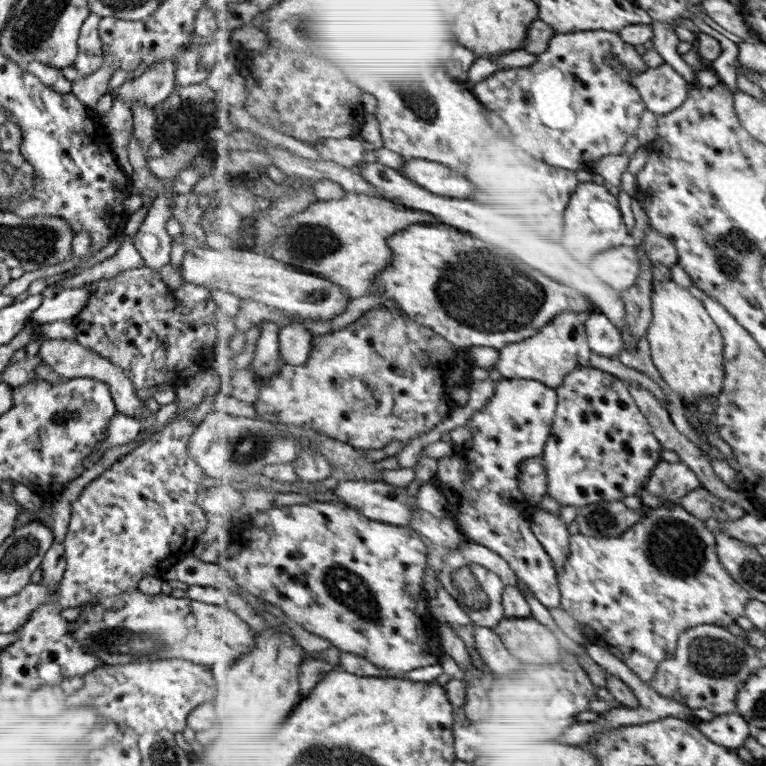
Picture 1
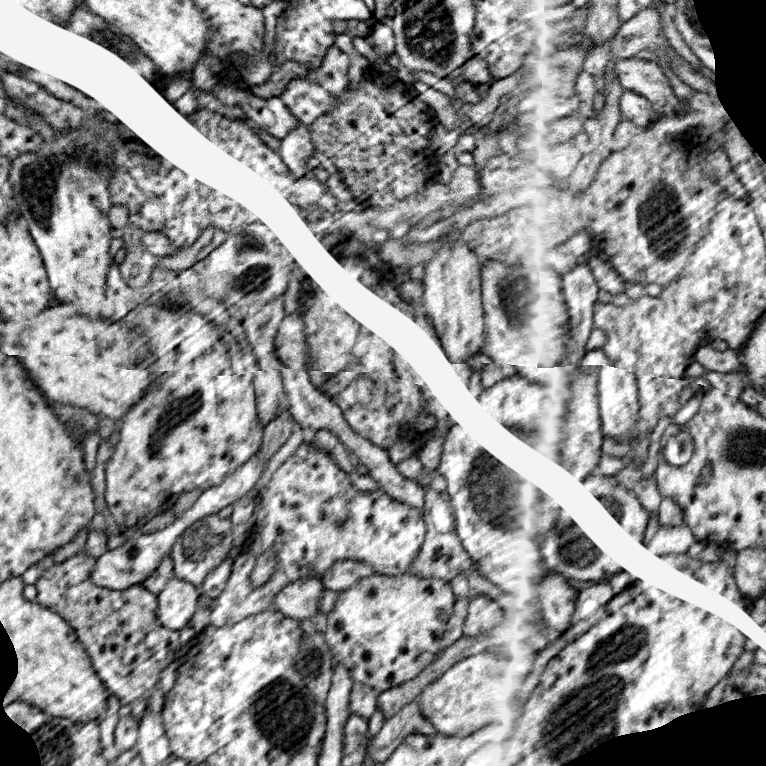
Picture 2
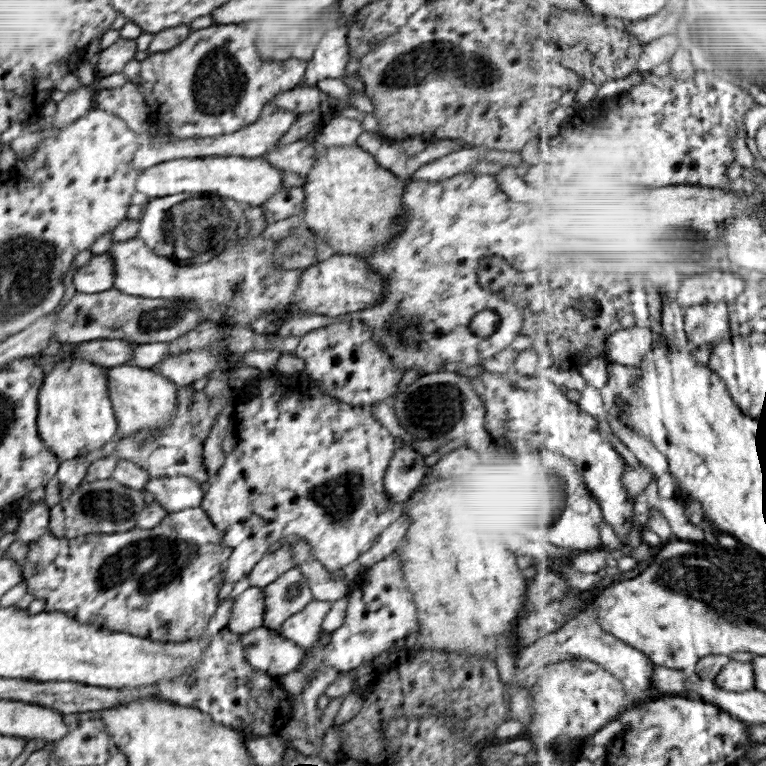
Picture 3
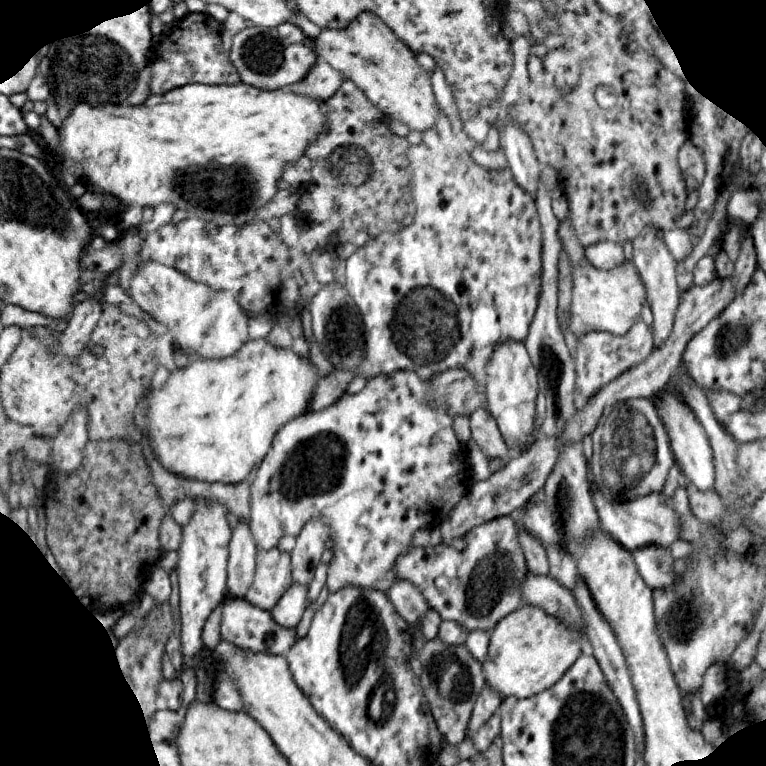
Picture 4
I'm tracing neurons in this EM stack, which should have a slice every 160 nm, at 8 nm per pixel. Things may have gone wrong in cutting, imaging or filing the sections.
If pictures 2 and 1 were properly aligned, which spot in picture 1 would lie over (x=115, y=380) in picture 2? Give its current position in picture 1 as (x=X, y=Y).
(x=293, y=636)

